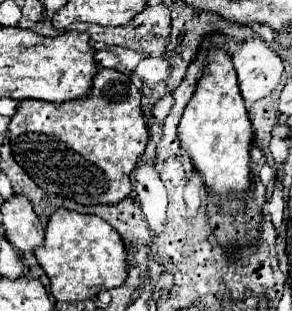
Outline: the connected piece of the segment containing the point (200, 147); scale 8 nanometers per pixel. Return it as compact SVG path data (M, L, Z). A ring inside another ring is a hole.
M209 47L205 69L197 81L197 89L187 103L181 123L179 139L187 149L193 165L201 173L207 189L215 195L245 197L251 185L249 147L253 143L253 129L247 117L247 109L237 89L237 73L233 73L233 61L225 49Z

